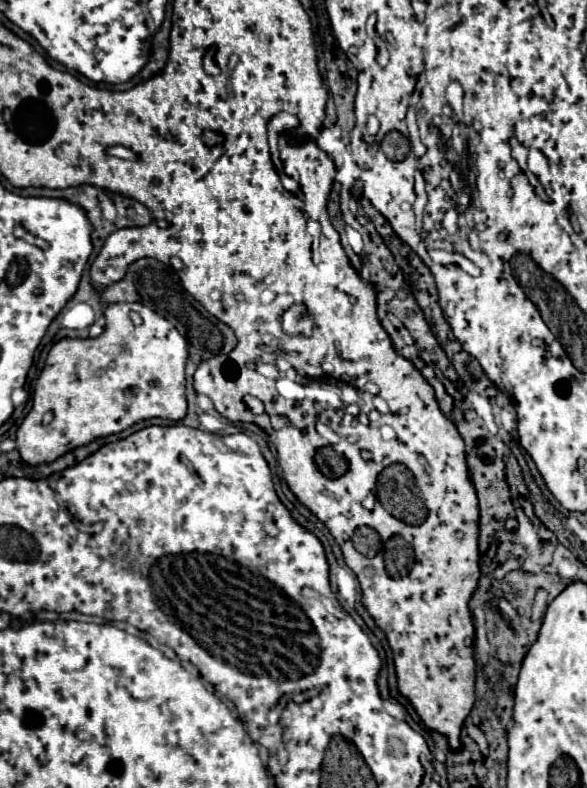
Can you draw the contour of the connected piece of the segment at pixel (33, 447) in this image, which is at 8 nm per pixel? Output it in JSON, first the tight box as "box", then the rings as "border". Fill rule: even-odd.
{"box":[16,303,187,465],"border":[[[109,303],[105,309],[105,333],[97,339],[63,338],[57,341],[45,367],[37,379],[33,391],[33,407],[21,427],[16,432],[16,448],[21,459],[29,465],[53,463],[65,453],[71,453],[83,445],[89,445],[95,439],[121,433],[133,423],[163,417],[171,421],[181,421],[187,411],[185,401],[185,361],[187,361],[187,339],[175,329],[175,326],[162,315],[147,309],[141,303]],[[131,311],[137,311],[141,317],[137,325],[131,319]],[[51,411],[53,421],[41,425],[41,417]]]}

